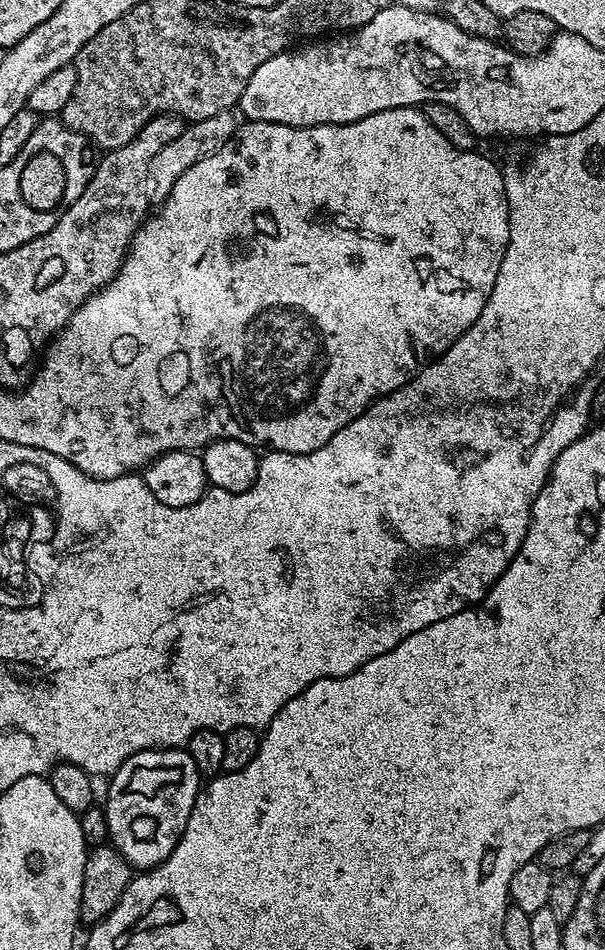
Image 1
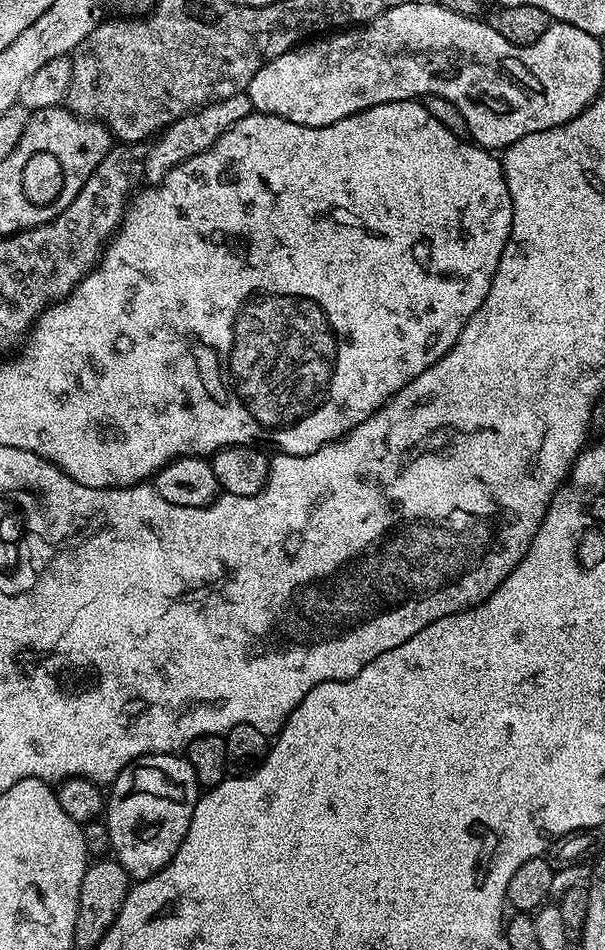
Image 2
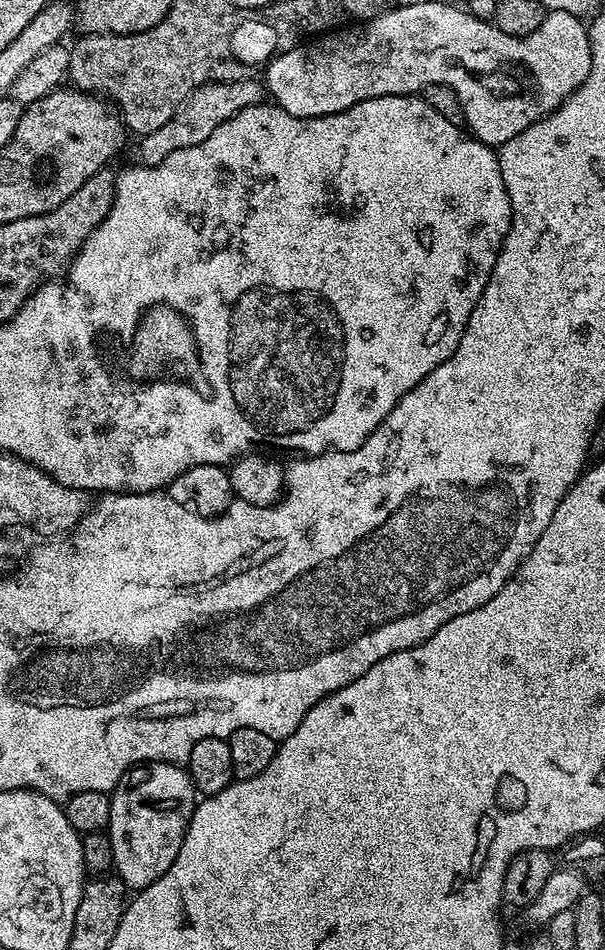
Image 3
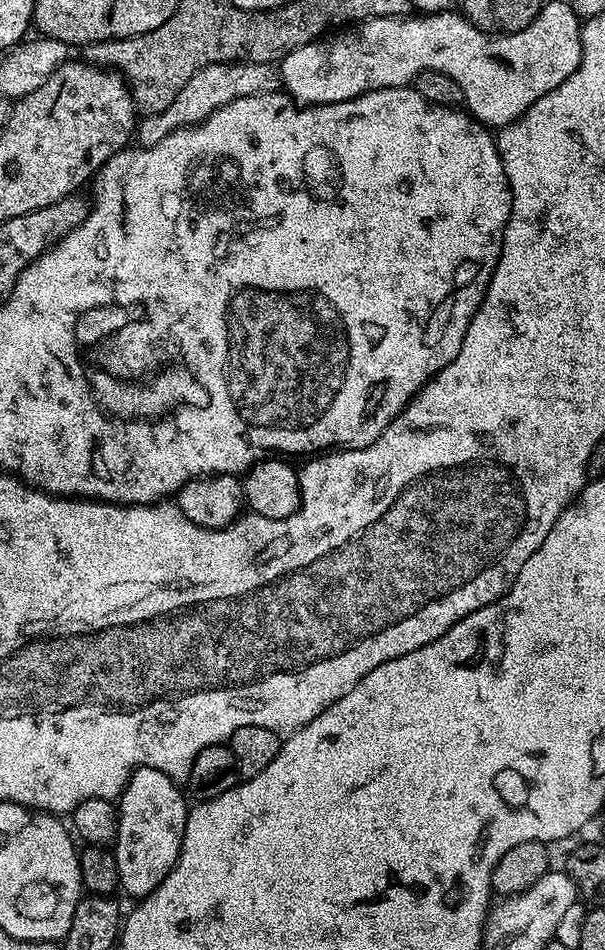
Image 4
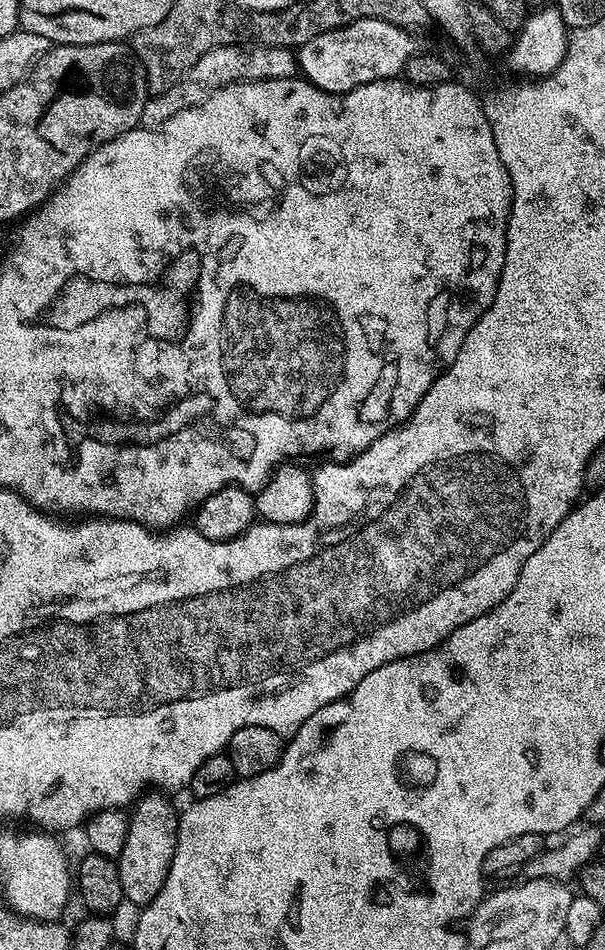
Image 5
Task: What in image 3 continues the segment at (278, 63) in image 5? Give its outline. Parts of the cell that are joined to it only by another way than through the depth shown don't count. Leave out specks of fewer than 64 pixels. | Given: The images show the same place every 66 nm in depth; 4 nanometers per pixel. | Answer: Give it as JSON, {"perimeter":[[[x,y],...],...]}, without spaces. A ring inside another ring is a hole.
{"perimeter":[[[245,78],[242,80],[209,82],[203,84],[201,88],[195,88],[191,96],[169,118],[166,126],[139,137],[141,156],[139,159],[145,164],[162,162],[162,158],[174,154],[174,150],[182,150],[186,146],[196,146],[198,142],[206,142],[206,138],[210,138],[210,134],[214,134],[214,130],[222,122],[226,122],[231,116],[238,114],[238,110],[246,110],[246,106],[265,103],[265,85],[259,79],[256,80]]]}

